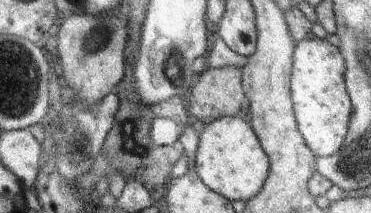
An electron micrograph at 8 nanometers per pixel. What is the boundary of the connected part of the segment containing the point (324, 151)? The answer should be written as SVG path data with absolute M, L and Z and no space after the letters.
M313 36L298 42L295 50L295 68L291 71L291 100L295 103L295 115L304 143L318 157L330 157L340 150L348 132L352 104L344 83L344 59L340 51L327 39Z

